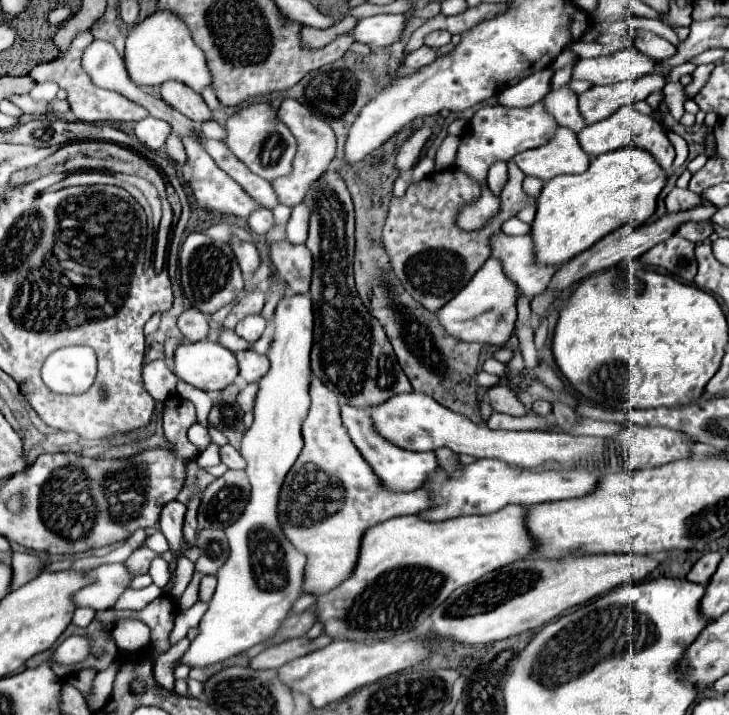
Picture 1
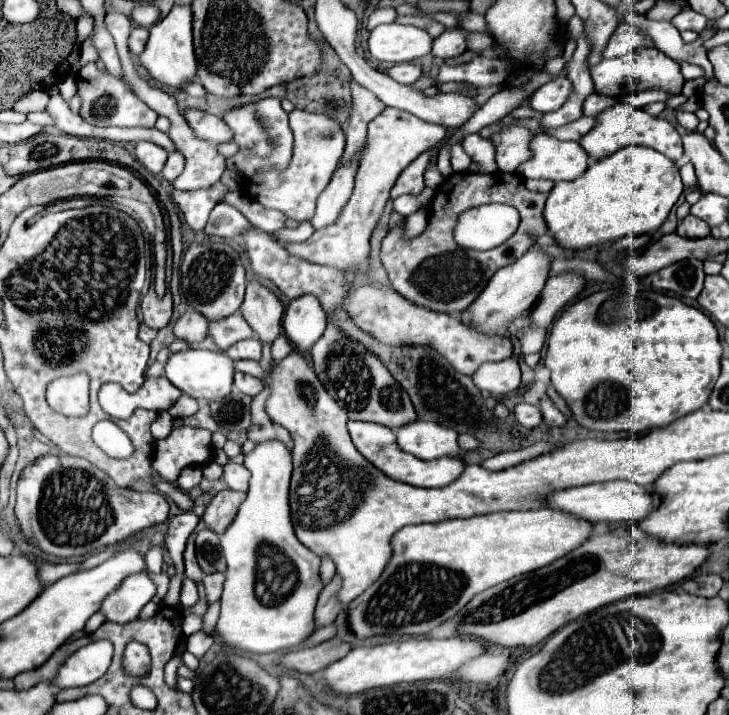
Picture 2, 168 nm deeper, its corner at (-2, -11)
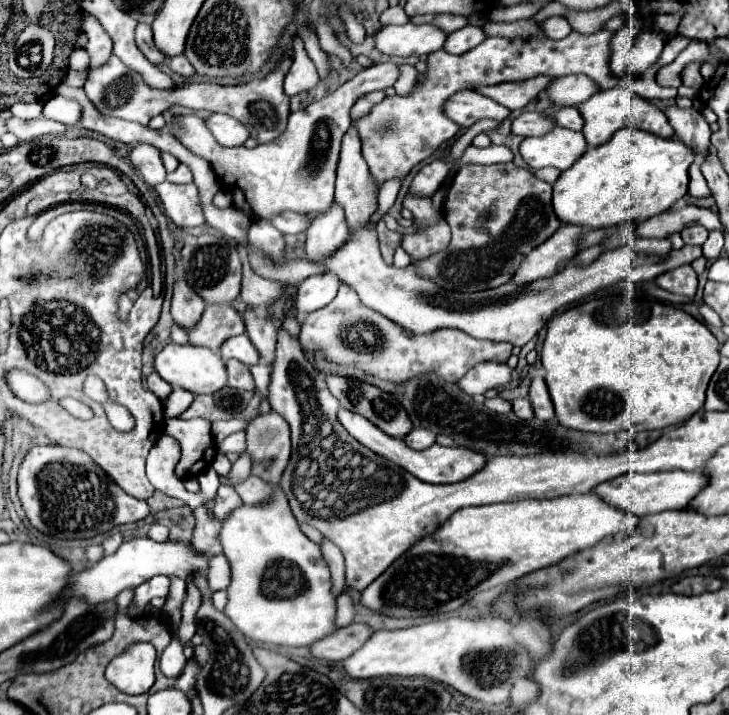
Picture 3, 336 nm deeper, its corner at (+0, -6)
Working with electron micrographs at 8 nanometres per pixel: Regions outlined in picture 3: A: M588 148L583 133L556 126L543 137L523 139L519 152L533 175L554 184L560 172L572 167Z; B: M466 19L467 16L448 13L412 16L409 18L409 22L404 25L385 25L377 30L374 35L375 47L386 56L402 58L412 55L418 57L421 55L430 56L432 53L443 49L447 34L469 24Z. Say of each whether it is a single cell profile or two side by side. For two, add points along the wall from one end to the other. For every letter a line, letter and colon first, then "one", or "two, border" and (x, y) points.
A: two, border (531, 170), (553, 166), (561, 171)
B: two, border (409, 22), (433, 24), (447, 33)

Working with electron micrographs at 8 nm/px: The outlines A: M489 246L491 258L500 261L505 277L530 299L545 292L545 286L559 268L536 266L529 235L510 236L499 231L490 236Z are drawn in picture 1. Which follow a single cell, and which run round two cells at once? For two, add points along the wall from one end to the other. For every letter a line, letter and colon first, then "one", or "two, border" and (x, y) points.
A: one

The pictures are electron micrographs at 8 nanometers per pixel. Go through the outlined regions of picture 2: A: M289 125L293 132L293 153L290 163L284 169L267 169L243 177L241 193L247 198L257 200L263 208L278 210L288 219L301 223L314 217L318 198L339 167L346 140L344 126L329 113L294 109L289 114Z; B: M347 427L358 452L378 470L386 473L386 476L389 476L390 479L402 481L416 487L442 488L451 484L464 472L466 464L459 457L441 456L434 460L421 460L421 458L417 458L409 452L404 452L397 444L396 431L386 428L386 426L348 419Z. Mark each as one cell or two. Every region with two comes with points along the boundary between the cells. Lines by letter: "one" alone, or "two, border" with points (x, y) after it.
A: one
B: one

